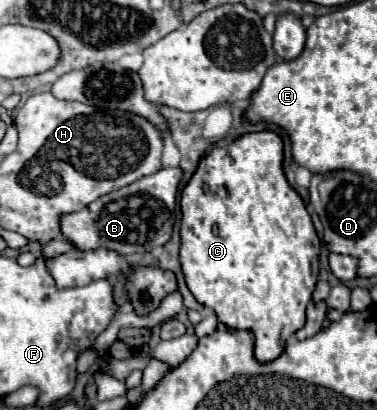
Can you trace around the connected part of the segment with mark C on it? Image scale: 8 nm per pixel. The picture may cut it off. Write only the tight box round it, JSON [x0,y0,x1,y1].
[180,131,320,363]

